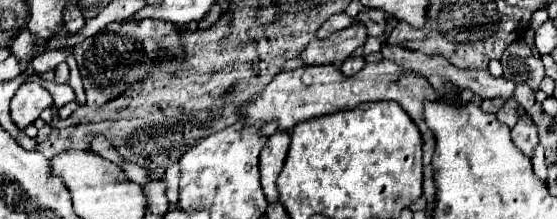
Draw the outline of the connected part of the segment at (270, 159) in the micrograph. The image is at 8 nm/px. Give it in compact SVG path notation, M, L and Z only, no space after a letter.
M277 131L267 139L267 145L261 151L261 185L267 197L267 203L279 203L277 191L277 177L283 169L285 157L289 149L289 135L285 131Z

